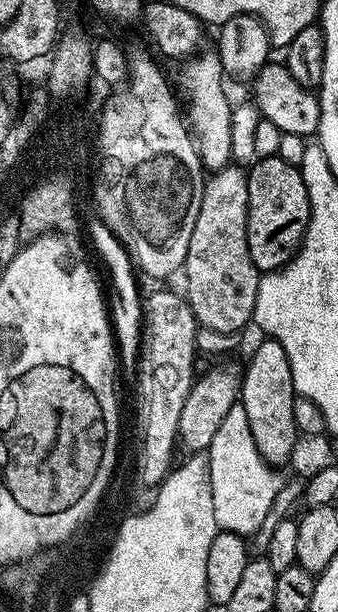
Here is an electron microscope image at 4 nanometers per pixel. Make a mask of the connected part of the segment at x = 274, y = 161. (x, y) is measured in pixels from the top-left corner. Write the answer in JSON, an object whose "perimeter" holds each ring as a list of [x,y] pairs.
{"perimeter":[[[278,156],[261,157],[256,164],[247,170],[248,175],[248,246],[250,259],[261,274],[273,273],[282,269],[304,244],[304,233],[310,219],[310,199],[306,195],[306,183],[302,183],[299,168],[286,163]]]}

